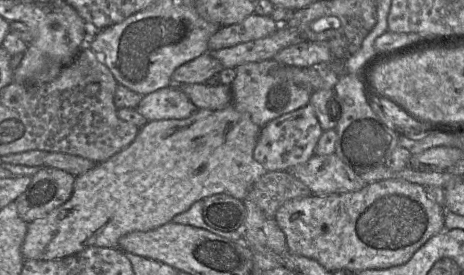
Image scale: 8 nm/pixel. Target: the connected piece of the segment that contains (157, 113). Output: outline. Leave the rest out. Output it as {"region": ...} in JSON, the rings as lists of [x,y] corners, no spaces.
{"region":[[[170,85],[142,96],[135,108],[148,121],[185,119],[197,111],[179,85]]]}

